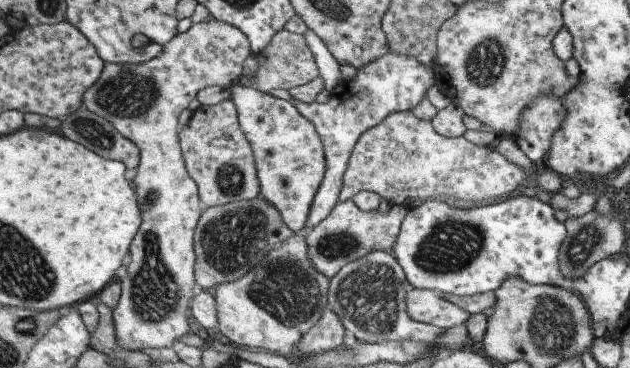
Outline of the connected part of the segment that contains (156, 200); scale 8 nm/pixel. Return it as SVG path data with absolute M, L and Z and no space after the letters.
M208 18L193 23L185 32L177 33L162 45L162 53L143 64L126 65L104 62L97 80L83 93L82 106L105 118L117 132L125 126L125 136L139 151L137 174L133 186L137 192L137 206L141 208L141 226L129 244L129 264L126 278L120 281L120 295L111 311L113 336L119 348L135 352L177 348L176 341L189 332L190 300L197 284L194 282L193 233L200 217L201 204L198 190L185 170L178 143L177 117L183 112L197 92L207 87L231 88L241 78L243 60L251 54L247 37L233 25Z

